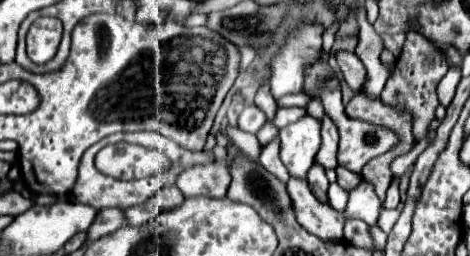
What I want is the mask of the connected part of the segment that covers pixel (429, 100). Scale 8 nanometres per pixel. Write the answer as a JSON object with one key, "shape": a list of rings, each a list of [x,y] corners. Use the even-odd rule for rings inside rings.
{"shape":[[[418,32],[406,34],[402,56],[398,58],[394,76],[388,78],[382,90],[382,100],[386,100],[386,104],[398,104],[398,108],[410,108],[410,112],[414,112],[414,132],[418,132],[418,140],[426,136],[428,124],[436,116],[436,108],[438,108],[436,86],[440,78],[448,72],[448,68],[450,68],[448,56],[442,50],[434,48],[430,40],[424,40],[424,36],[418,36]]]}

